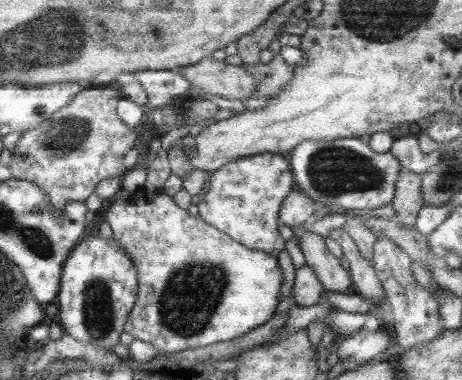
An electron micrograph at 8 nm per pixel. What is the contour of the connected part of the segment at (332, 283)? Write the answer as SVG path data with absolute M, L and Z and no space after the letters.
M302 226L292 228L292 231L294 235L299 236L299 247L305 265L313 269L324 289L331 292L352 293L354 288L350 273L344 263L329 252L325 238L303 230Z

